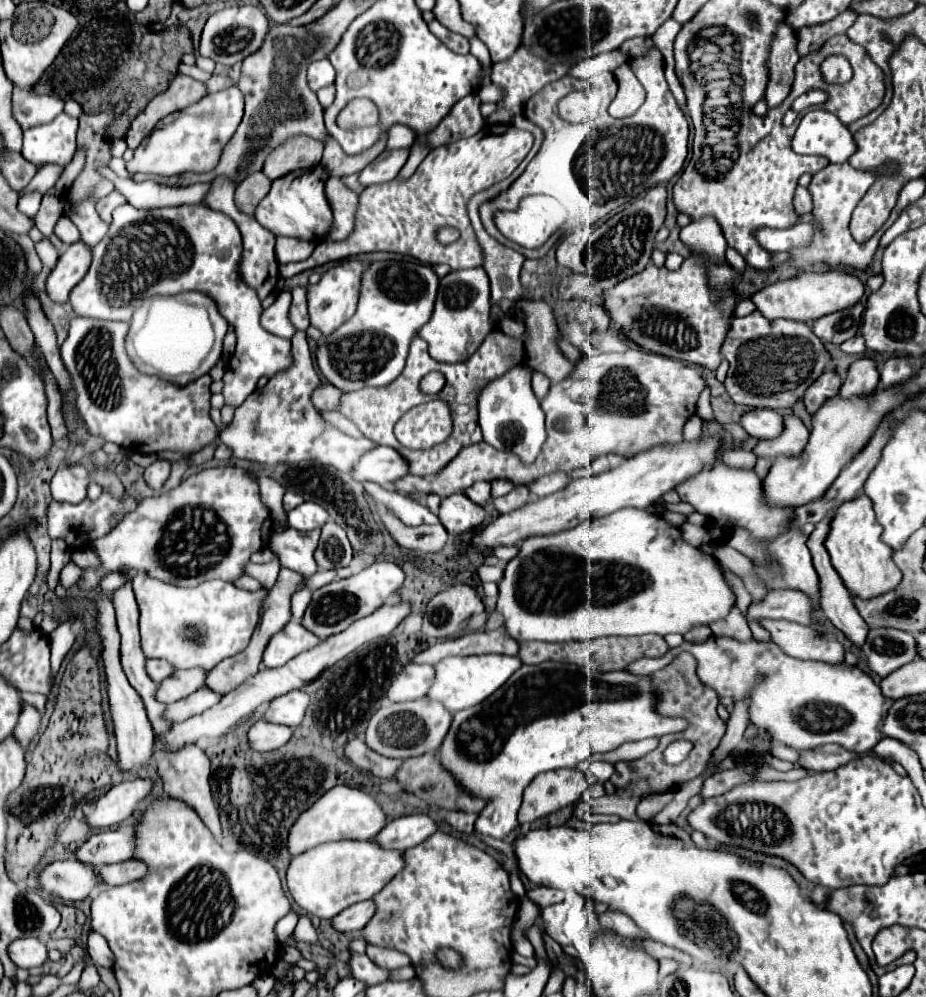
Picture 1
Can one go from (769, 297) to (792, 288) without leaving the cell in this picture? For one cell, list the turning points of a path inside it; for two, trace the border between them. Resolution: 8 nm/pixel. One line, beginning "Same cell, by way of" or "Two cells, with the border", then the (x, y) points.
Same cell, by way of (781, 290)

